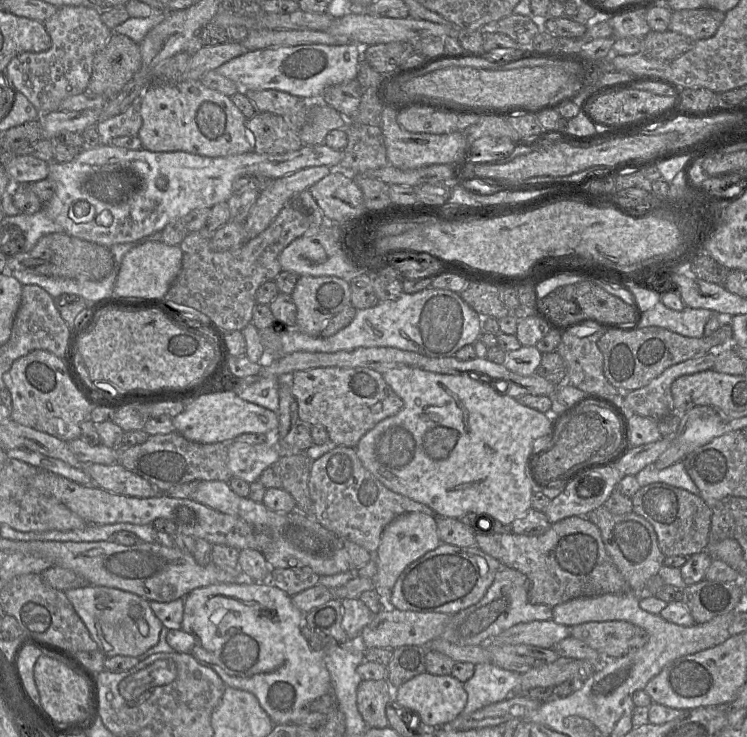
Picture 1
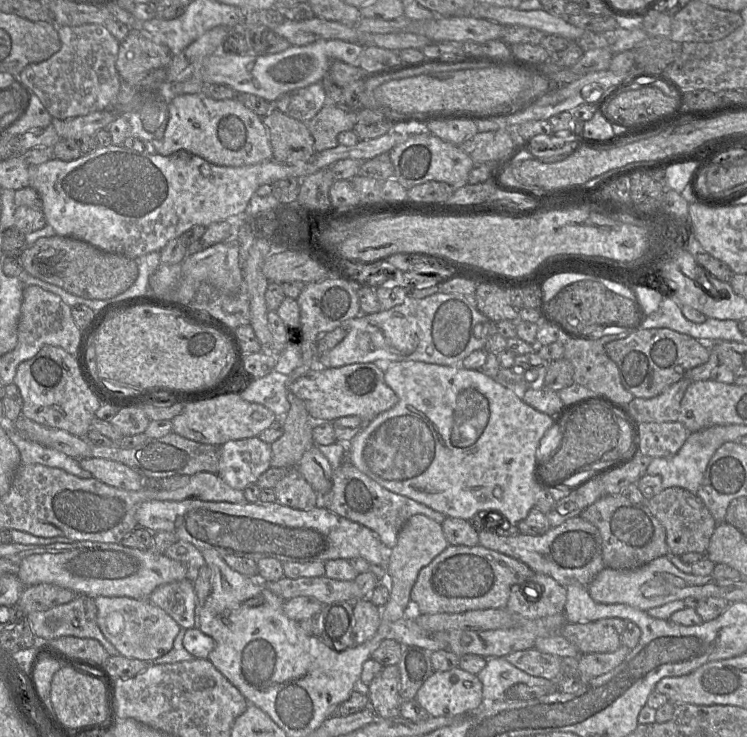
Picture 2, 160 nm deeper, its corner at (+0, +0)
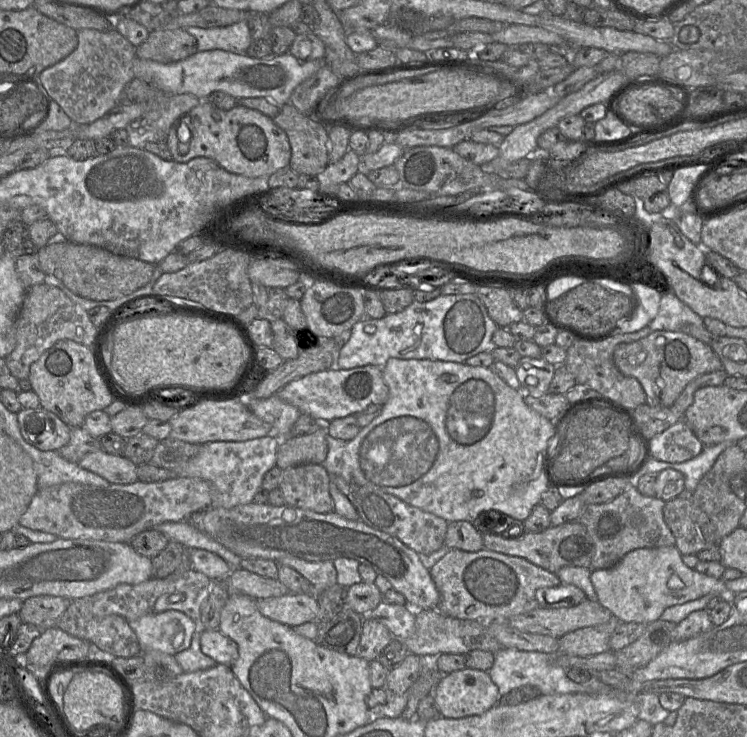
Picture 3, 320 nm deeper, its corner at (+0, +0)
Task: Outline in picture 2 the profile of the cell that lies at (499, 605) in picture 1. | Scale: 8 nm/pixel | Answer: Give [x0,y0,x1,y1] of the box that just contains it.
[505,573,567,619]

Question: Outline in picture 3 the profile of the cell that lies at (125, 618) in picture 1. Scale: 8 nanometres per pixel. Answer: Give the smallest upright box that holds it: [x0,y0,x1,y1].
[128,610,196,656]

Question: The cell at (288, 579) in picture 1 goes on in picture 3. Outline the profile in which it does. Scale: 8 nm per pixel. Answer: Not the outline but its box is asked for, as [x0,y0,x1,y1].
[276,557,338,597]

